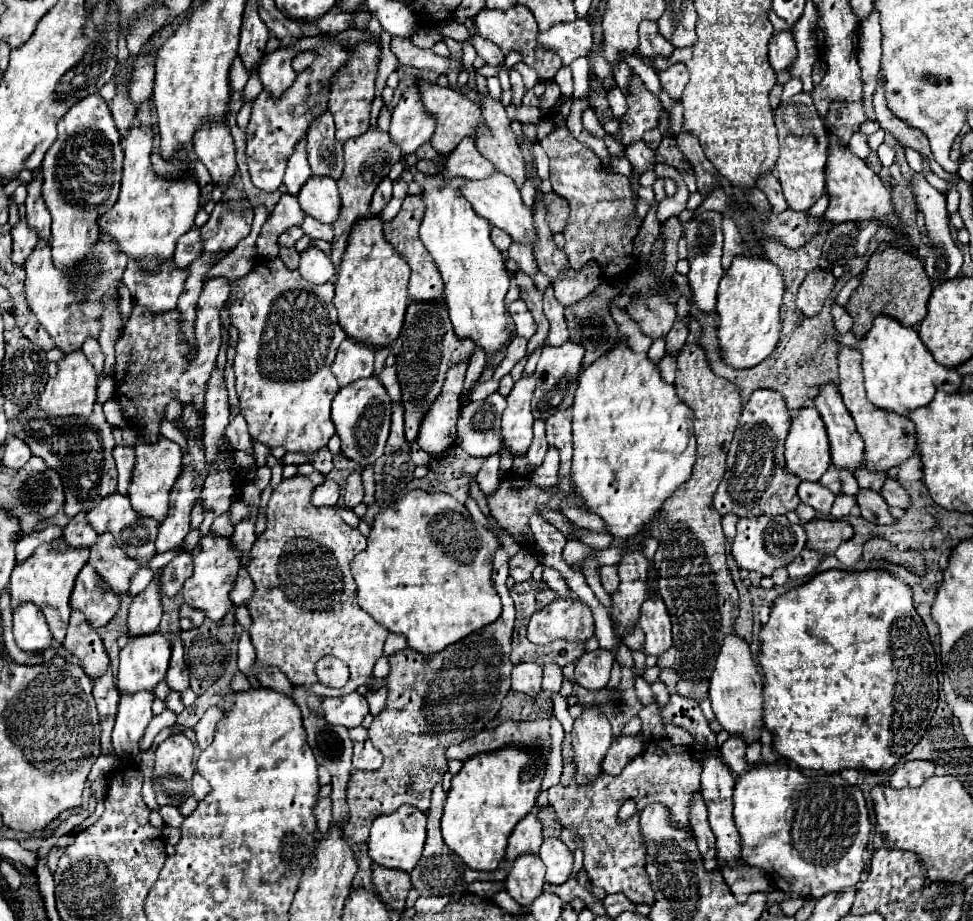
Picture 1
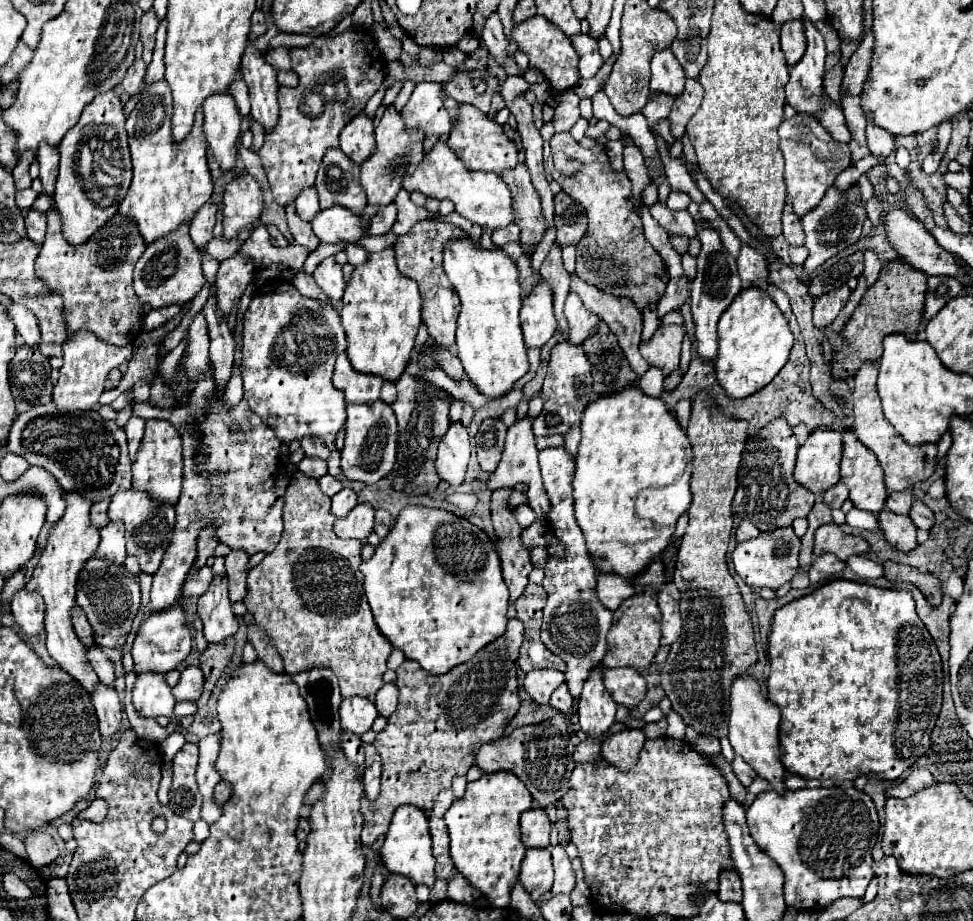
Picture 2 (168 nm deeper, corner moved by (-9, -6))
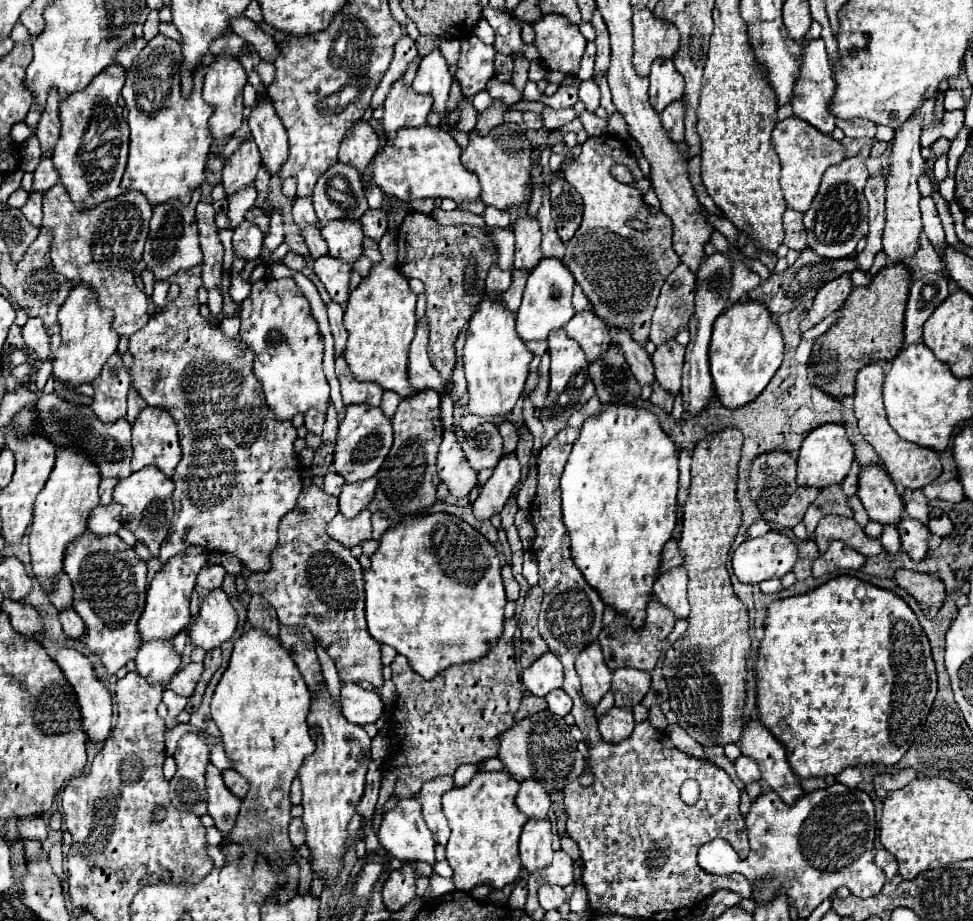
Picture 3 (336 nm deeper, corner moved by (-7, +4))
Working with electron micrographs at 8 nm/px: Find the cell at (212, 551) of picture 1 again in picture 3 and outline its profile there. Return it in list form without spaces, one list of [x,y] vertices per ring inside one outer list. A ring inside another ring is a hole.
[[[213,590],[203,600],[197,620],[189,624],[189,638],[193,646],[213,650],[233,636],[235,626],[237,612],[229,604],[227,594],[223,590]]]

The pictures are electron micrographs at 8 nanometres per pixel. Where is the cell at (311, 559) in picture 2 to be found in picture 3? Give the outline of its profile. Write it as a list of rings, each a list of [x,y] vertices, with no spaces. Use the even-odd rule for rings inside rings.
[[[313,484],[303,490],[295,510],[279,524],[279,544],[271,554],[273,568],[269,572],[253,572],[247,580],[247,592],[269,600],[281,624],[307,626],[335,660],[341,682],[367,680],[373,684],[373,690],[379,690],[383,686],[381,644],[367,634],[361,566],[351,556],[351,550],[341,548],[325,532],[325,526],[337,512],[335,496]]]

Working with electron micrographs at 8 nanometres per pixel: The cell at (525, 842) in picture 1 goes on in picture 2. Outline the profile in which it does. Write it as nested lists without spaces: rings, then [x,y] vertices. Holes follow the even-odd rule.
[[[531,808],[521,814],[521,838],[525,848],[547,848],[549,846],[549,818],[543,808]]]

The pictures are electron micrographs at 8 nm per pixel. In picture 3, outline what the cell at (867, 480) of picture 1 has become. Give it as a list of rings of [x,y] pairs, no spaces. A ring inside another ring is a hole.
[[[905,490],[903,494],[903,500],[905,500],[905,512],[907,516],[927,524],[929,522],[929,514],[931,514],[931,506],[929,506],[929,500],[925,498],[925,494],[921,490]]]

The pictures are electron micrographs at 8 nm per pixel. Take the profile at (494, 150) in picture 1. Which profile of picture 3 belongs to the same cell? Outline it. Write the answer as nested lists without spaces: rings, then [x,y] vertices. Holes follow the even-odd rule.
[[[523,216],[515,224],[515,268],[531,272],[543,258],[541,252],[541,230],[537,228],[537,218]]]

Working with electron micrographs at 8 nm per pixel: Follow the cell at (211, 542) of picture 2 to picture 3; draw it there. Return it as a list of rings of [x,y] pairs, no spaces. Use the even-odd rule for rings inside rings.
[[[189,546],[185,552],[179,552],[165,564],[153,578],[149,590],[147,590],[147,604],[145,612],[139,620],[139,632],[143,640],[161,640],[161,638],[173,638],[183,628],[189,626],[191,614],[189,614],[189,598],[195,586],[195,578],[199,570],[207,564],[207,550],[201,546]]]

